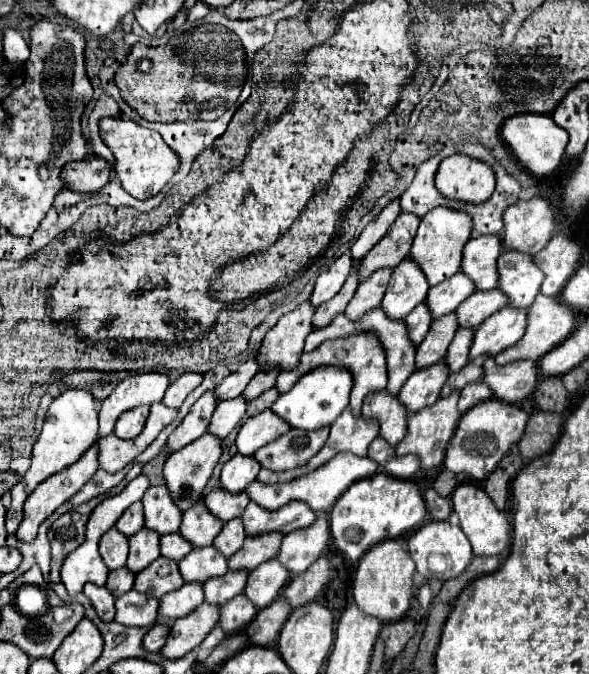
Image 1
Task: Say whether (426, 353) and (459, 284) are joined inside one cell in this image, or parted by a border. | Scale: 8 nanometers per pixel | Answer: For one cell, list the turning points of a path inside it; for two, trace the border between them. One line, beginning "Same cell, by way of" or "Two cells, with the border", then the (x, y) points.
Two cells, with the border (432, 319), (439, 319), (443, 316), (448, 316), (454, 313)

